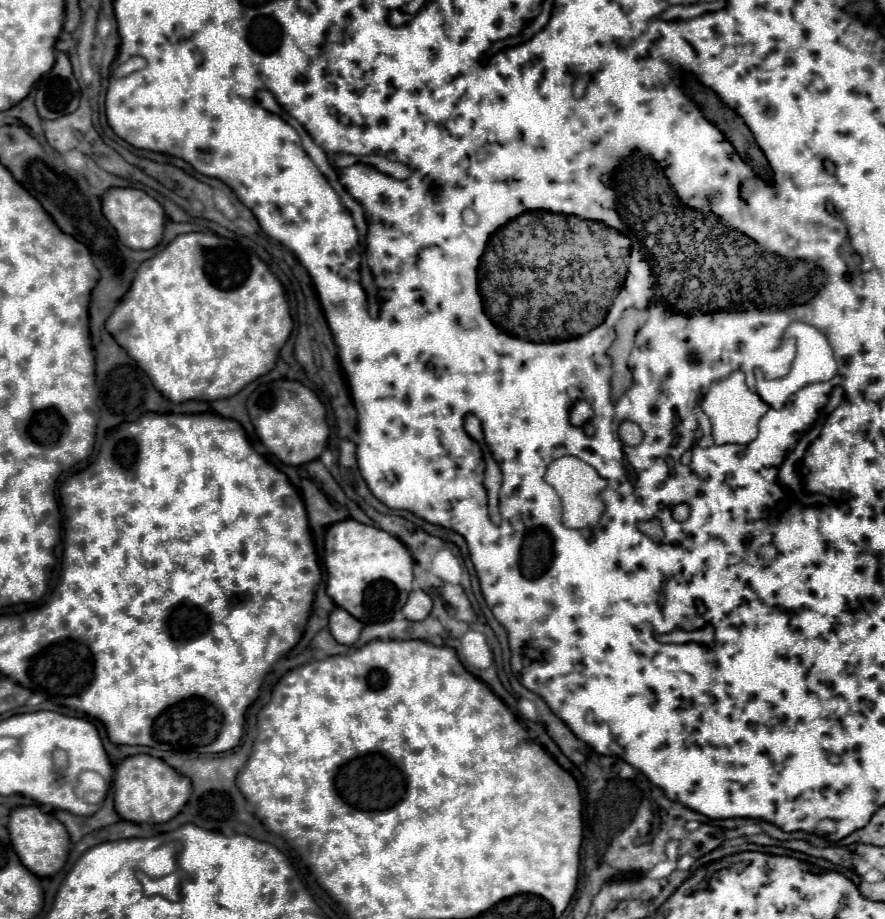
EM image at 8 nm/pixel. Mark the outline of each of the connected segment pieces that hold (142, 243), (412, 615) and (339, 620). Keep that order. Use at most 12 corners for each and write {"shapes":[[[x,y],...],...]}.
{"shapes":[[[110,188],[104,216],[120,242],[150,250],[164,208],[140,188]],[[414,590],[402,612],[408,620],[424,620],[432,598]],[[342,608],[330,614],[330,634],[340,644],[354,644],[364,624]]]}

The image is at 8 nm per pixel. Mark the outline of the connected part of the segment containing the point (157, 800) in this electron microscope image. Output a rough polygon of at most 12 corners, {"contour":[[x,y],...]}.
{"contour":[[138,754],[114,776],[114,806],[130,822],[168,822],[190,778]]}

